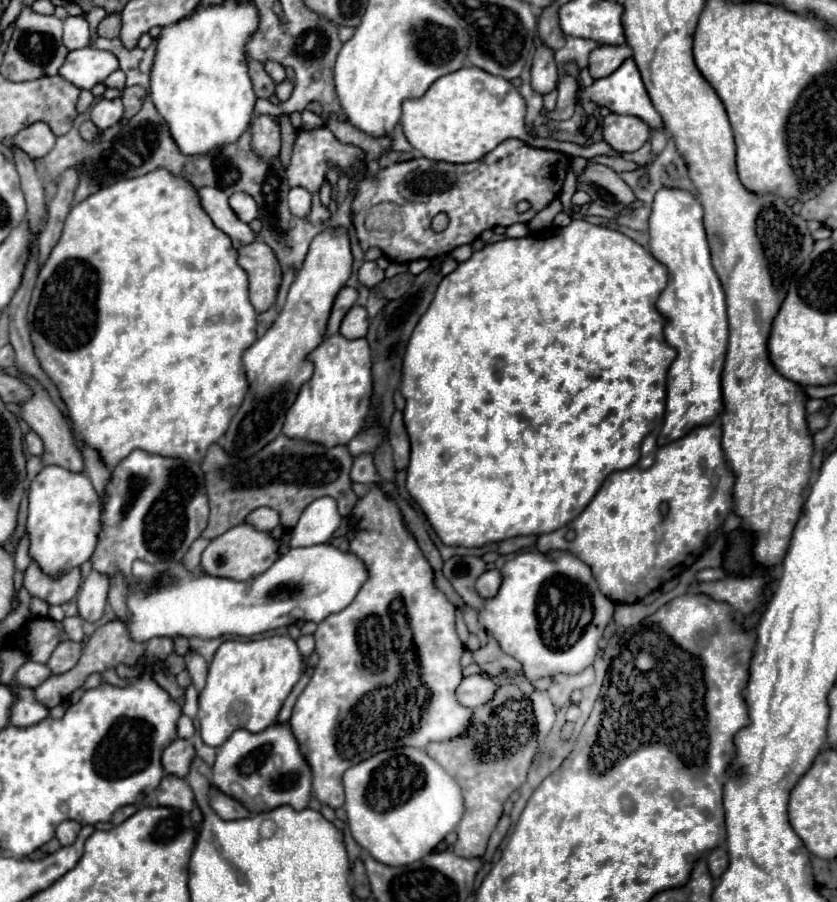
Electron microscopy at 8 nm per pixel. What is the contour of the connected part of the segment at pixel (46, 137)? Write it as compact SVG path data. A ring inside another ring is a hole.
M36 122L36 124L20 130L12 138L12 146L26 152L32 160L46 156L54 148L54 142L56 142L56 136L44 122Z

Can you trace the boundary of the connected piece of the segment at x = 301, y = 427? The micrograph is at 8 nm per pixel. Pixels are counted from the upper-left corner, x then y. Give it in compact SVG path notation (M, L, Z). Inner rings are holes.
M340 334L328 336L322 344L308 354L314 364L312 378L300 388L296 402L286 414L282 432L288 438L300 438L324 444L328 448L336 444L348 444L364 424L368 414L372 376L370 376L370 346L366 338L348 340Z

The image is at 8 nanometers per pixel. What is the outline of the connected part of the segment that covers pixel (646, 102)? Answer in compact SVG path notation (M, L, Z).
M628 58L616 72L612 72L612 76L594 80L594 84L590 88L586 88L584 94L586 94L588 100L596 102L598 106L606 106L610 112L616 112L616 114L622 114L622 116L636 116L636 118L644 120L650 130L664 130L662 116L656 112L650 96L646 94L644 82L642 82L640 72L638 72L632 58Z

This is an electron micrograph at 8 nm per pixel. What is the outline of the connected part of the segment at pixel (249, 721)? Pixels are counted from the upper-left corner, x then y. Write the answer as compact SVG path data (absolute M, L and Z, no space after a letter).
M270 636L260 640L228 640L222 642L214 654L214 660L208 668L208 680L204 690L198 696L198 710L200 710L200 734L208 746L222 746L224 740L234 730L248 730L248 732L262 732L276 722L276 716L292 692L294 684L302 676L302 654L296 648L296 642L290 636Z

